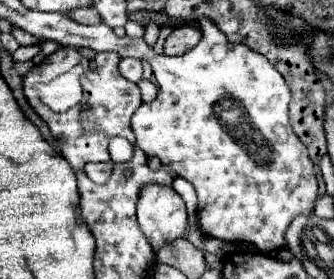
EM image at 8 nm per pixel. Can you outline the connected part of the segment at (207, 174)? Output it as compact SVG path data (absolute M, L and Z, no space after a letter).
M200 18L200 28L204 36L190 52L176 58L154 52L154 58L148 60L158 80L158 96L132 116L136 144L196 188L196 214L205 235L252 244L264 254L282 250L290 222L296 216L310 216L318 200L314 164L288 122L290 88L262 54L246 44L228 42L212 20Z

